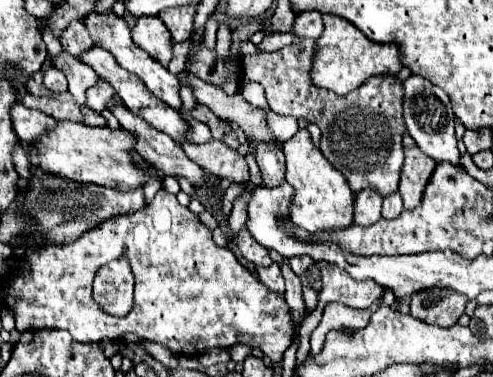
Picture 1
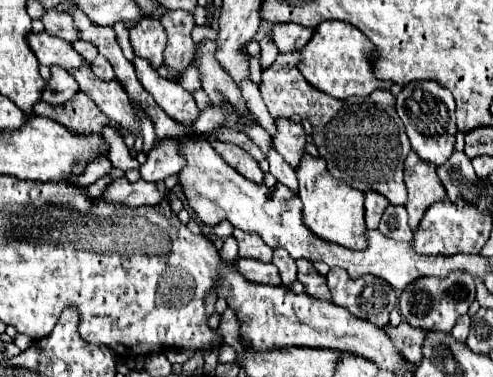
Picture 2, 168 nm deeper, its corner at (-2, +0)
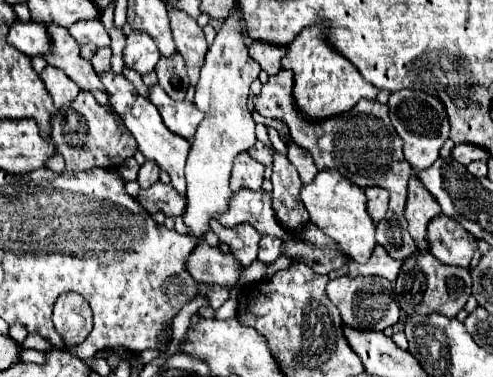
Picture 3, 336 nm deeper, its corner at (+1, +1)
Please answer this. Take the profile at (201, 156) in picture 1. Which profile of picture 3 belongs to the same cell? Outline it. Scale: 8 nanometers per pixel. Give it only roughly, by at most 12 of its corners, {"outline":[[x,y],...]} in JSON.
{"outline":[[248,153],[234,161],[230,189],[258,191],[264,165]]}

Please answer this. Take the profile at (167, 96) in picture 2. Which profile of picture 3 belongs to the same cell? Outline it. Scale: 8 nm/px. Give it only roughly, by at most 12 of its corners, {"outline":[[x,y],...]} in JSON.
{"outline":[[160,85],[150,89],[150,101],[164,125],[186,141],[204,119],[188,101],[172,101]]}

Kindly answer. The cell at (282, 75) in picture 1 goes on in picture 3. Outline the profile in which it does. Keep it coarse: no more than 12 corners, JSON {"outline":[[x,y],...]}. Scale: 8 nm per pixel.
{"outline":[[292,73],[268,77],[254,109],[284,119],[320,171],[390,191],[404,213],[412,167],[388,107],[360,101],[328,121],[292,105]]}

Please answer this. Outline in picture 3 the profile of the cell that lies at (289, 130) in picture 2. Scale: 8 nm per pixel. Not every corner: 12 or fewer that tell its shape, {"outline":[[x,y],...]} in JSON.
{"outline":[[288,145],[288,161],[302,183],[312,183],[318,167],[306,149]]}

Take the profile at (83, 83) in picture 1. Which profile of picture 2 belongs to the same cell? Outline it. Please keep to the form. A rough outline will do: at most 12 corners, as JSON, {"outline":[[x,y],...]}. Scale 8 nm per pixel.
{"outline":[[47,32],[29,34],[39,64],[77,70],[83,56]]}

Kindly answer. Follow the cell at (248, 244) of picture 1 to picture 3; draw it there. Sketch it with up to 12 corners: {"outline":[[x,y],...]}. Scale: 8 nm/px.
{"outline":[[250,223],[212,231],[244,267],[256,259],[260,233]]}

